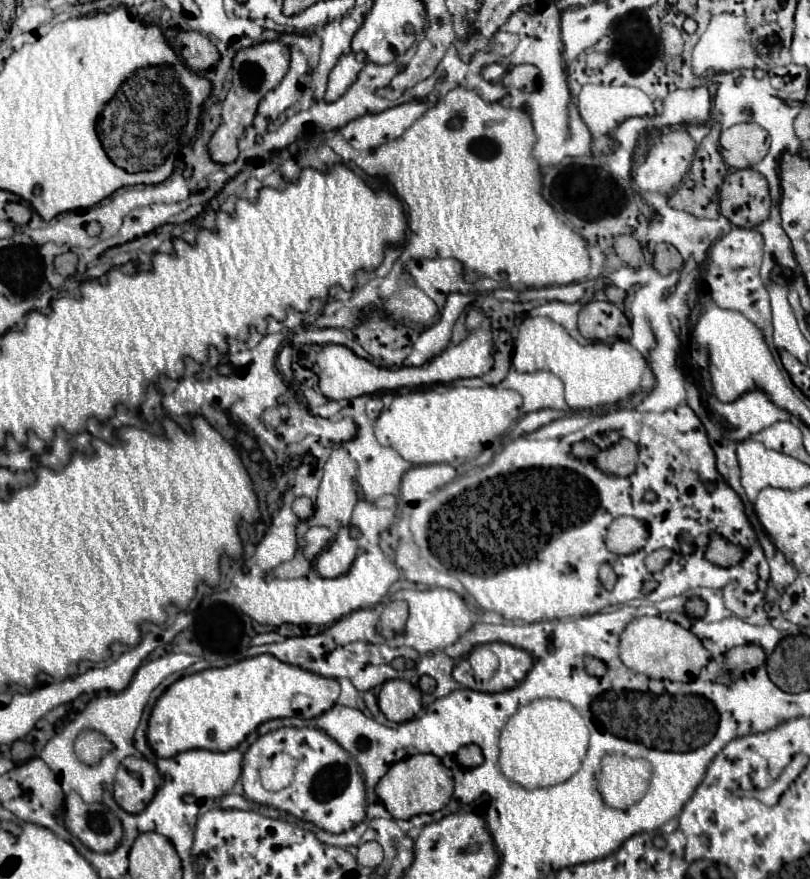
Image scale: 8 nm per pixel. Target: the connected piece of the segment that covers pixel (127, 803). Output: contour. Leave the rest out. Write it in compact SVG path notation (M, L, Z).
M126 757L114 779L114 799L128 813L140 813L146 809L156 789L160 787L160 773L156 765L144 757Z

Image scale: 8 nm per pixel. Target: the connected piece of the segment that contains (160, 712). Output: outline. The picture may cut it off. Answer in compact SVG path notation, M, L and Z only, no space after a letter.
M258 655L222 669L204 669L194 675L180 677L172 683L164 695L156 701L150 721L148 721L148 743L158 757L174 757L190 749L208 749L208 751L230 751L236 749L248 733L256 731L258 725L278 717L300 717L314 719L330 711L340 695L340 685L336 679L328 679L306 671L296 665L278 661L274 655Z

